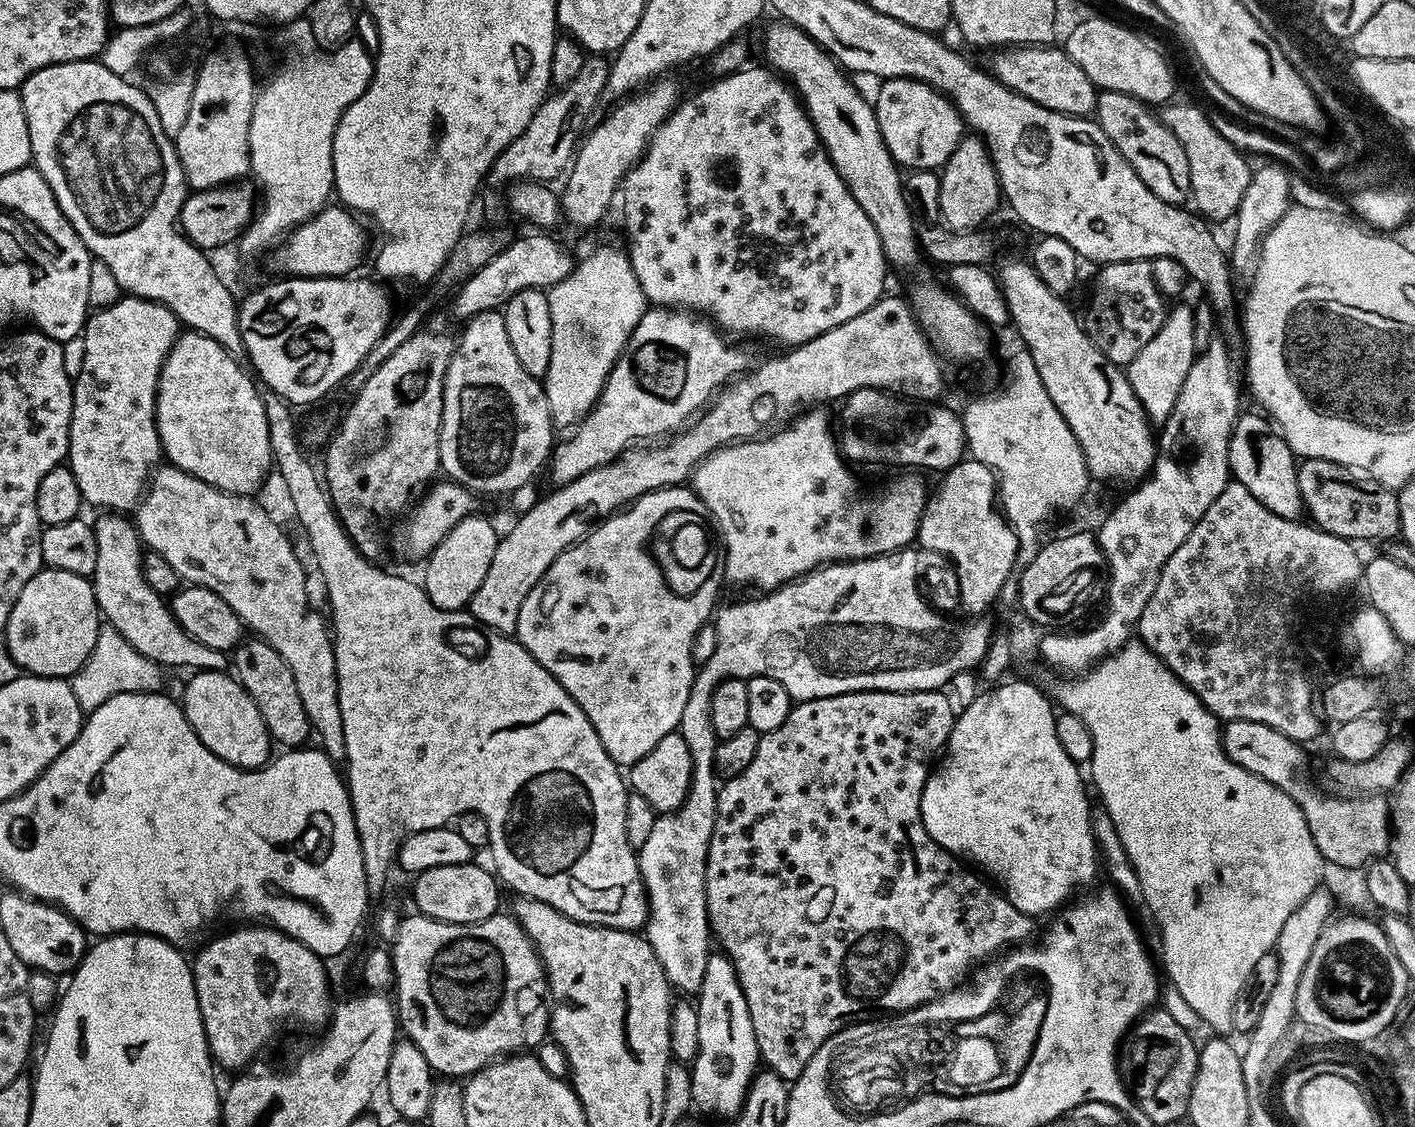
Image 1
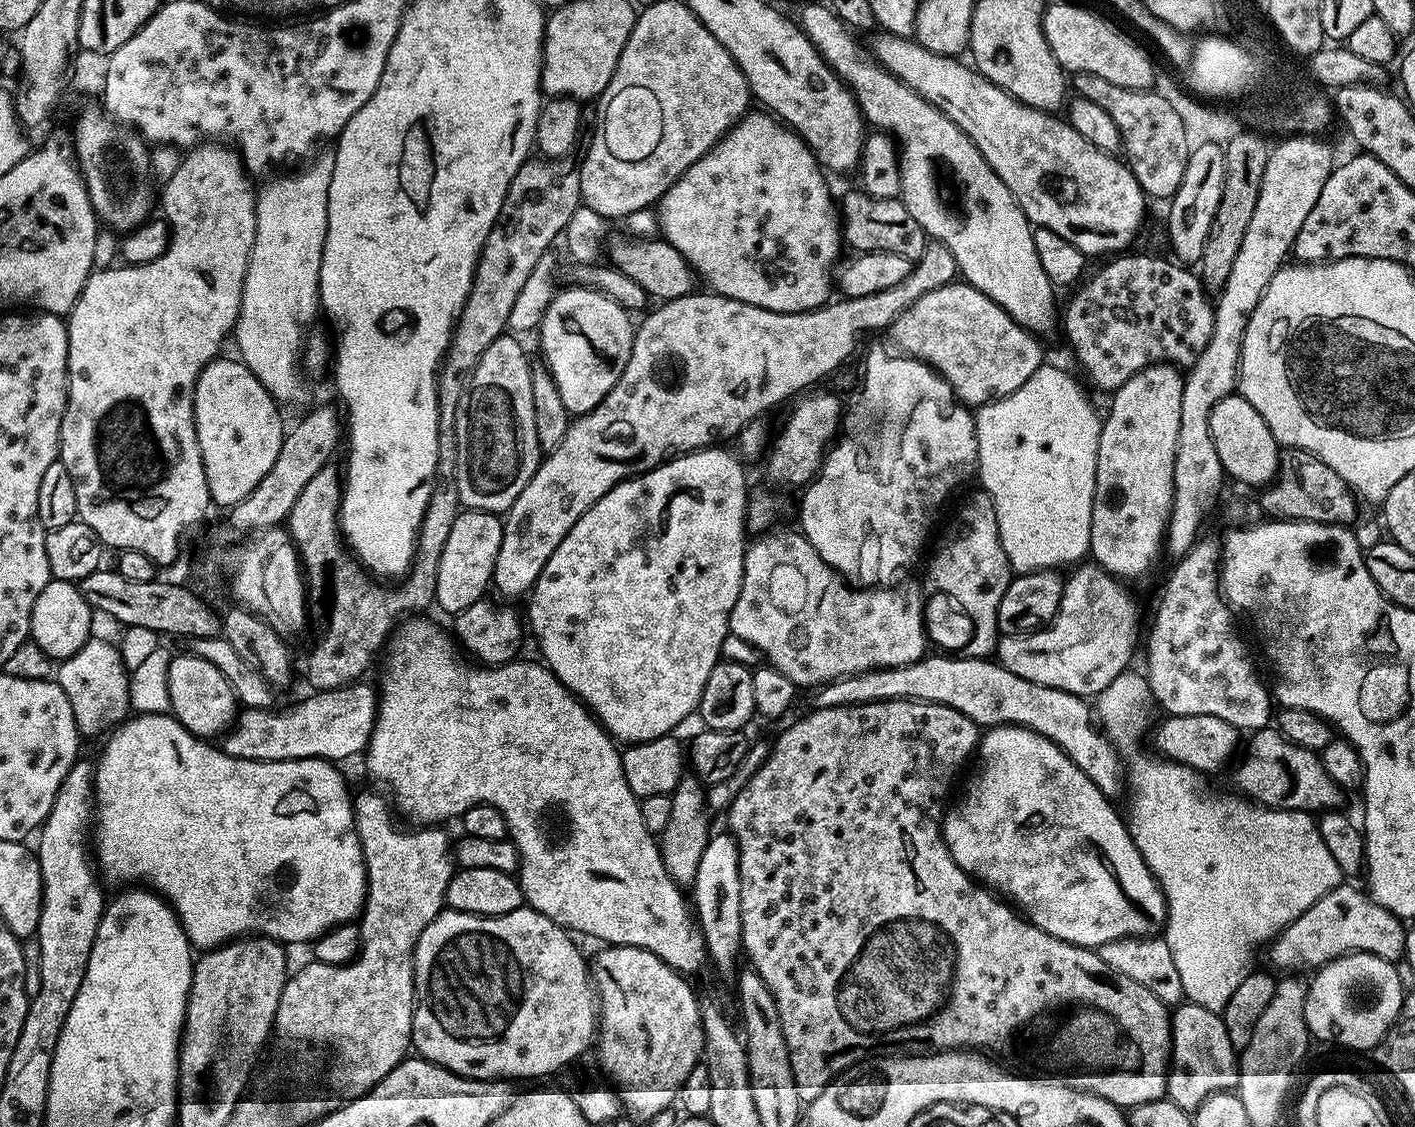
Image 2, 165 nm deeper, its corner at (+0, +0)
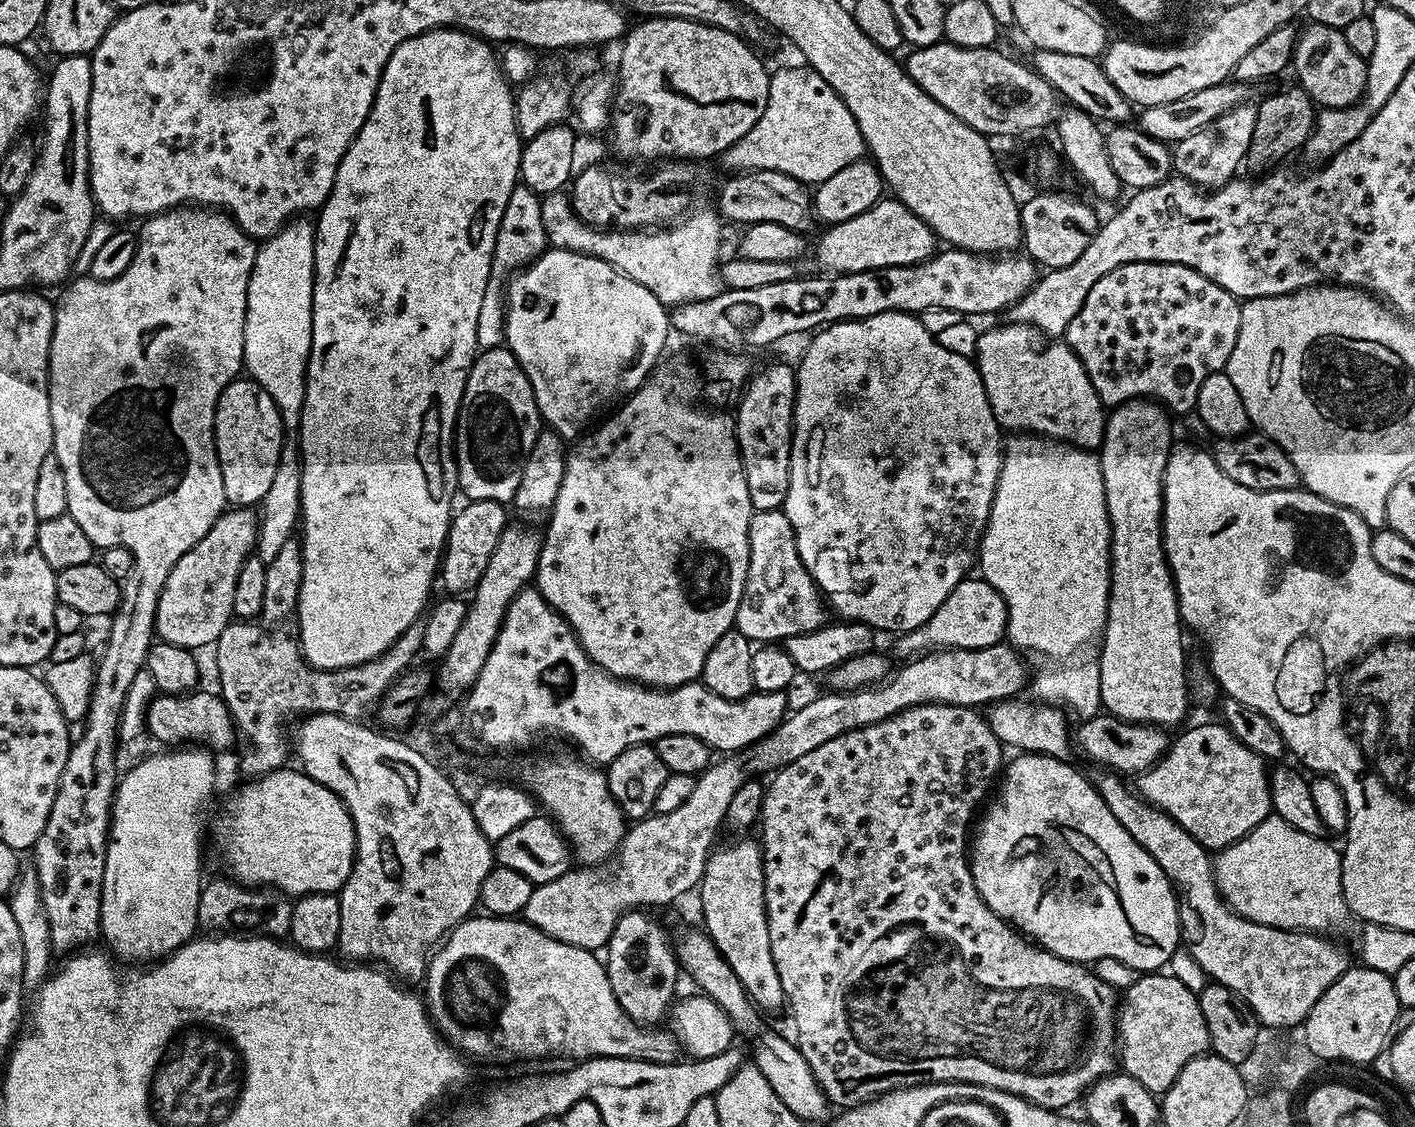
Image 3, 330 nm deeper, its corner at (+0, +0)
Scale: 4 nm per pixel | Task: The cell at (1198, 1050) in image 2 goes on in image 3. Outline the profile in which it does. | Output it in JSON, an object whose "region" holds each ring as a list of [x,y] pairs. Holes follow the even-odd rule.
{"region":[[[1144,974],[1130,987],[1123,989],[1115,1022],[1118,1033],[1118,1064],[1123,1075],[1142,1082],[1142,1086],[1146,1086],[1146,1090],[1153,1094],[1167,1092],[1188,1063],[1205,1055],[1210,1048],[1199,995],[1193,989],[1182,986],[1182,982],[1178,982],[1178,978],[1171,974]]]}

